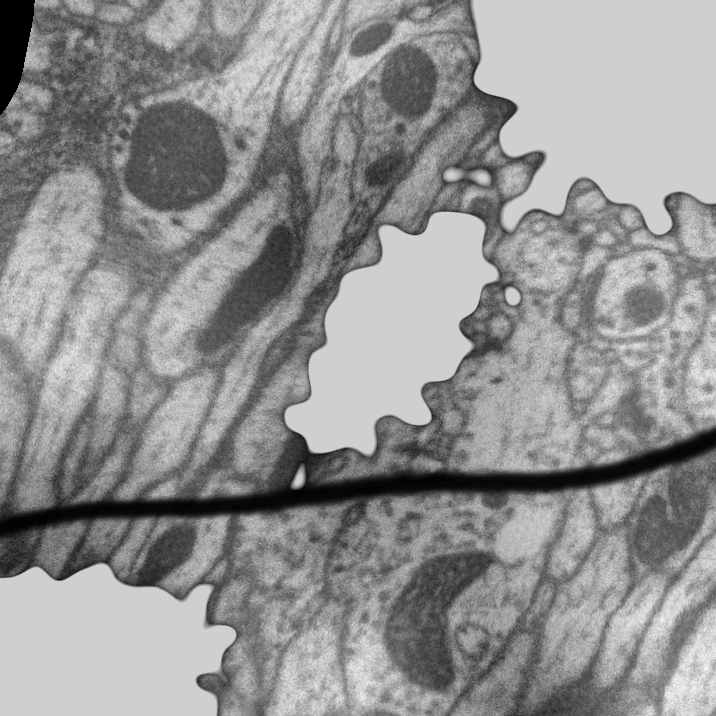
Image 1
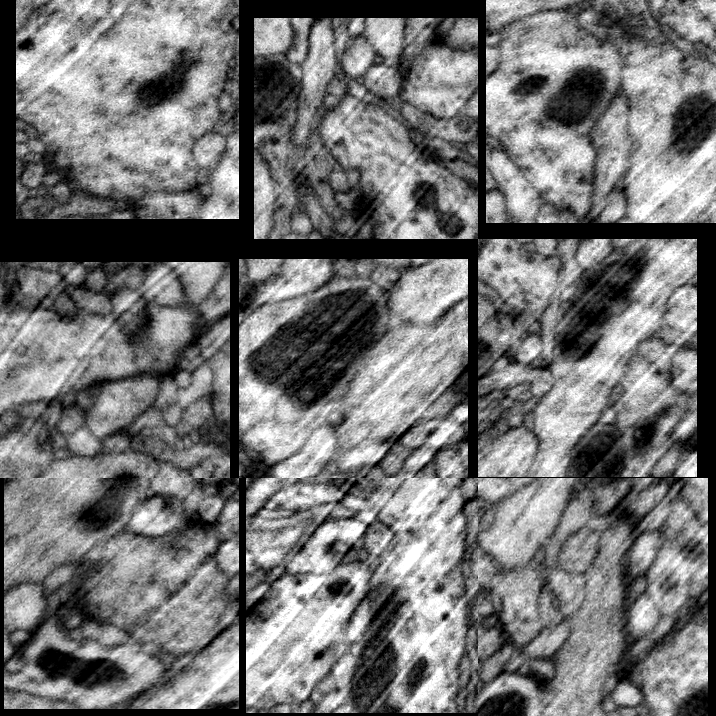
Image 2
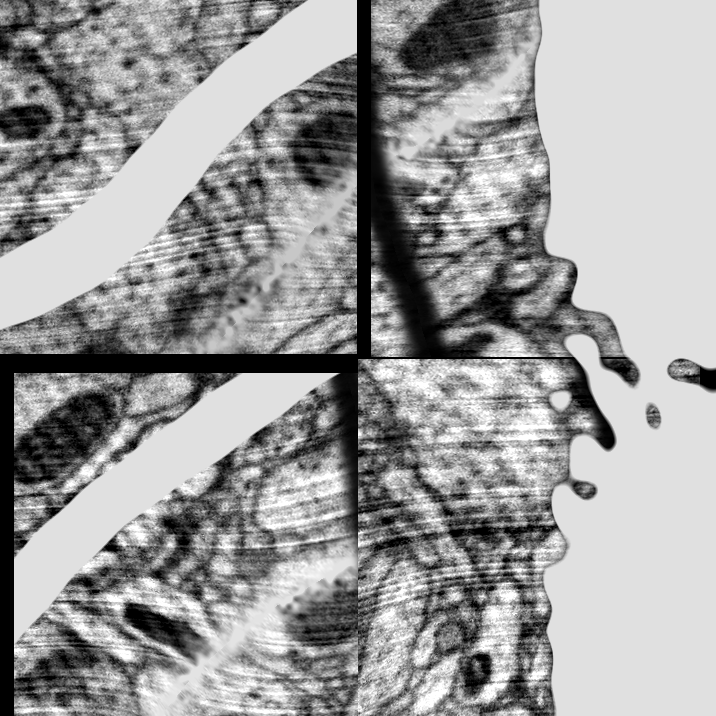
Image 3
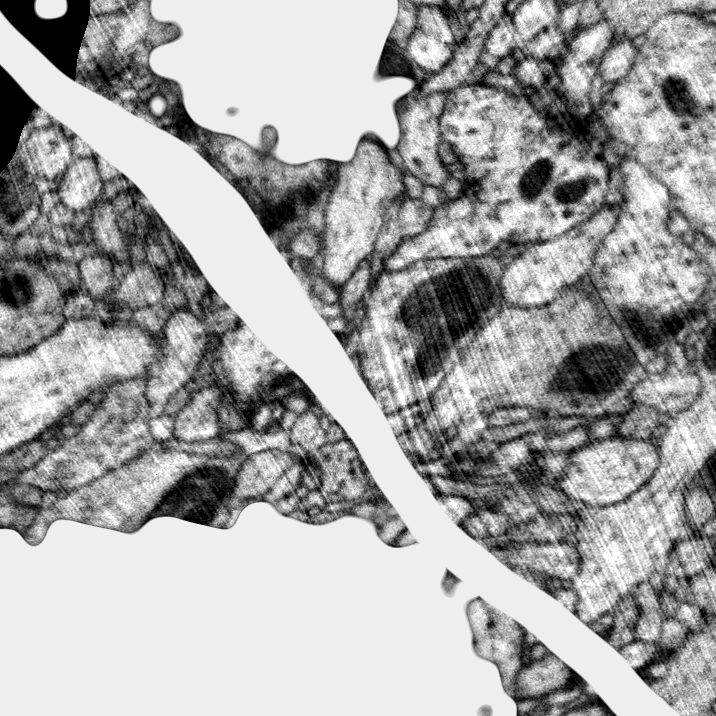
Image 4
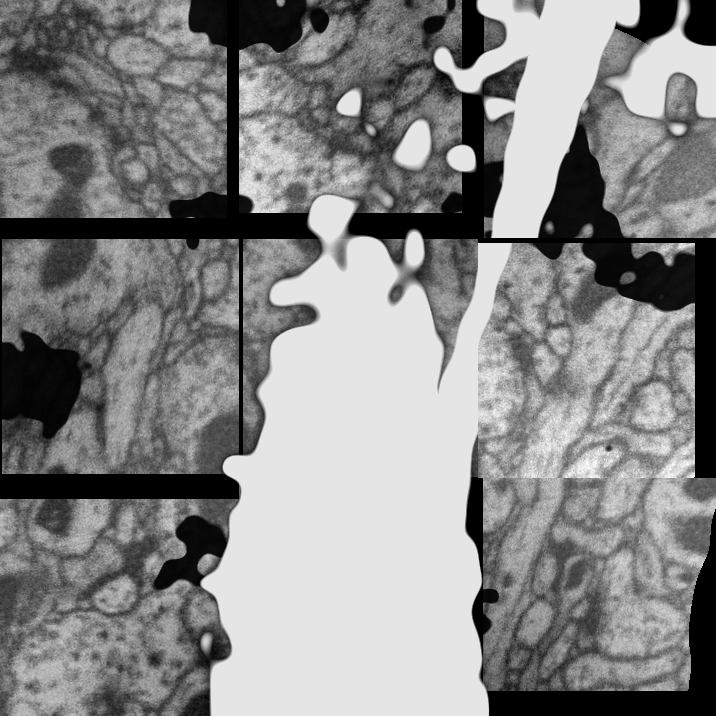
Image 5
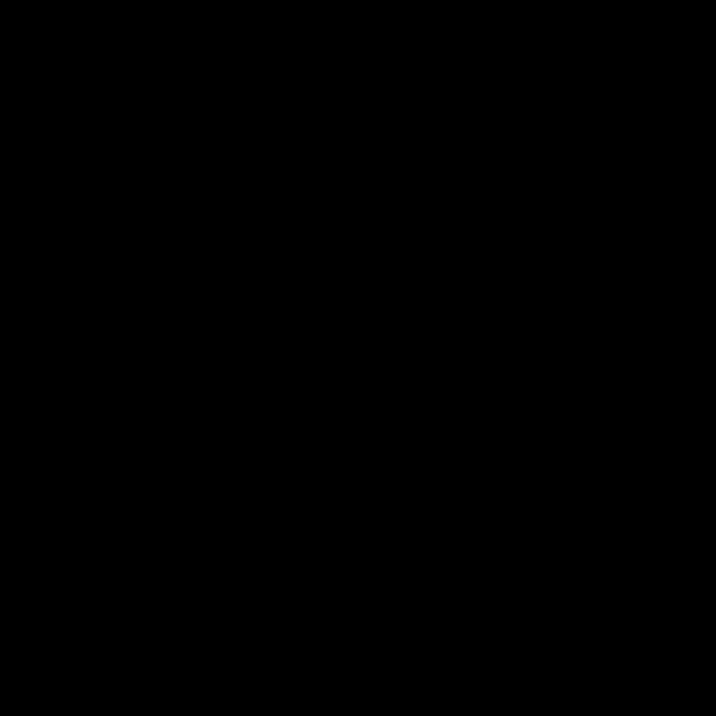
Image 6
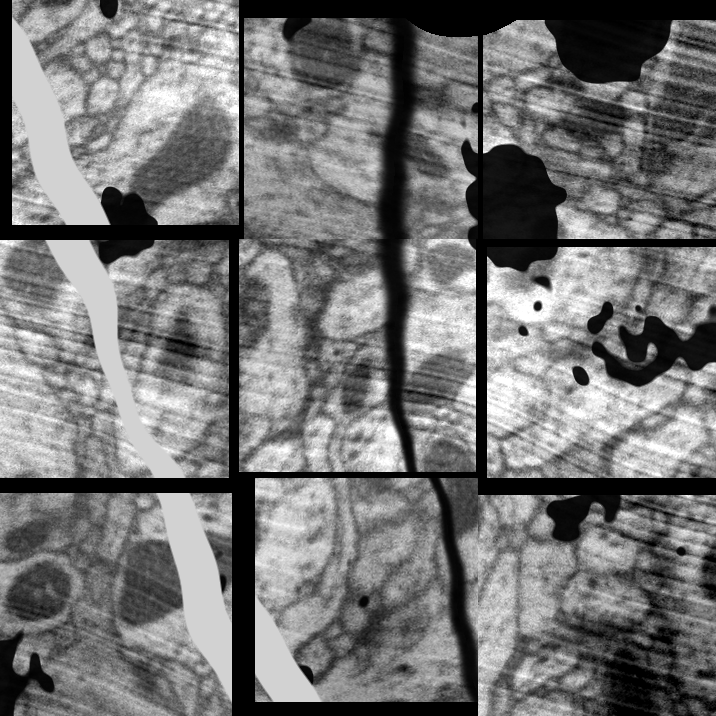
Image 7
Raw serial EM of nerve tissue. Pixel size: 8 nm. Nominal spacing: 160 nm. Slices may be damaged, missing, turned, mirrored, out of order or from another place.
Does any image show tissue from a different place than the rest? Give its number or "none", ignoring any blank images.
1

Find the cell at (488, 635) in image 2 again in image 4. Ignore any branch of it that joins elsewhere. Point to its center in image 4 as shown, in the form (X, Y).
(552, 673)

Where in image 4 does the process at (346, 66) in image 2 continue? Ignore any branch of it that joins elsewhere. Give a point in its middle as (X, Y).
(501, 40)

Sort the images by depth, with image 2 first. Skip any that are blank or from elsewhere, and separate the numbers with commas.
2, 4, 3, 5, 7

